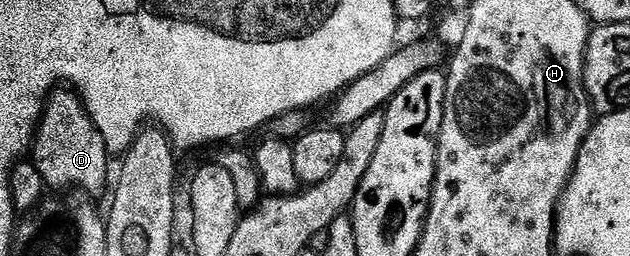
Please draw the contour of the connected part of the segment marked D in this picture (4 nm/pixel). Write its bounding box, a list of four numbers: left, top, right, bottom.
[32,86,112,197]

